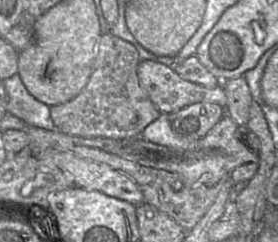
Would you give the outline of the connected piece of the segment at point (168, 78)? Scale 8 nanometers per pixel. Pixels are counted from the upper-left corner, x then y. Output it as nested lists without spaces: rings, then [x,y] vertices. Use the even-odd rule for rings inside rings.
[[[141,61],[137,68],[137,75],[140,86],[161,113],[171,114],[200,102],[216,103],[223,108],[227,105],[227,97],[222,84],[214,88],[207,88],[187,81],[181,78],[172,67],[157,61]]]

